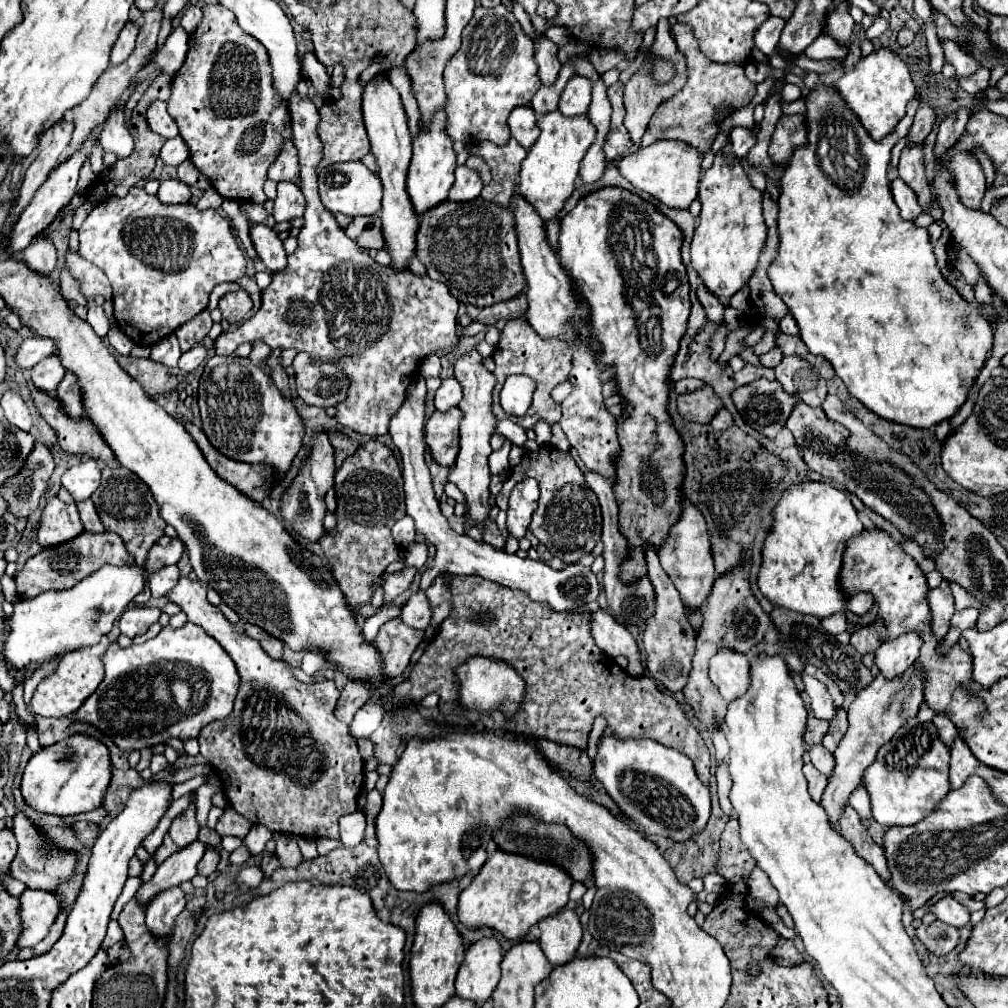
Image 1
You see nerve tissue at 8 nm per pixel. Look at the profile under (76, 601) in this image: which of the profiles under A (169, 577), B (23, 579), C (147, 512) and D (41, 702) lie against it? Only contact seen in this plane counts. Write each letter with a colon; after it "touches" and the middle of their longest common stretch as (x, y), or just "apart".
A: touches (159, 571)
B: touches (77, 582)
C: touches (147, 552)
D: touches (86, 645)

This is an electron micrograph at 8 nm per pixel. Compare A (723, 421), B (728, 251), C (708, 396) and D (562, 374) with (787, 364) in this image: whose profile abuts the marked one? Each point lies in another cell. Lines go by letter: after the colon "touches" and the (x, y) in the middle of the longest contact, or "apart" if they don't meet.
A: apart
B: apart
C: apart
D: apart

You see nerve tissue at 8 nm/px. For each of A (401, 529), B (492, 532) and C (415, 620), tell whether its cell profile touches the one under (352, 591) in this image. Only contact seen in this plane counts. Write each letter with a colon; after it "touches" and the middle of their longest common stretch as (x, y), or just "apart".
A: touches (392, 534)
B: apart
C: apart

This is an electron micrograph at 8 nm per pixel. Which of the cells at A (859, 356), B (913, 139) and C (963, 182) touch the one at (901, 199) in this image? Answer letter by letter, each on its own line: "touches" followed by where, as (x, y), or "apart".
A: touches (896, 204)
B: apart
C: apart

